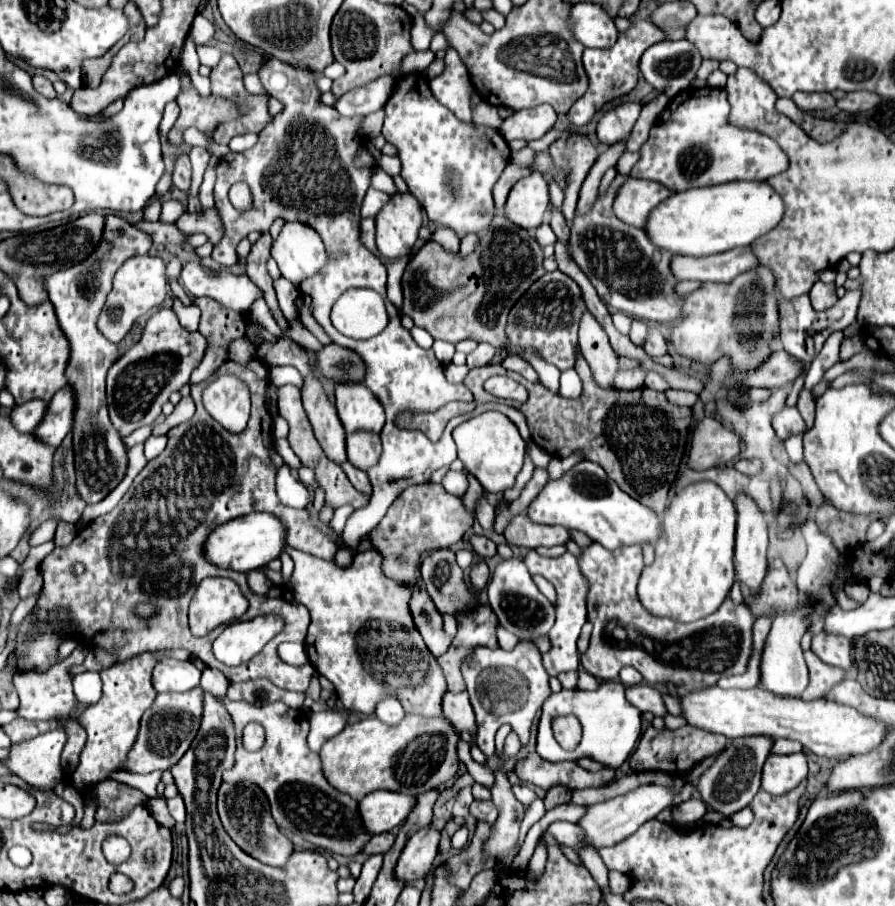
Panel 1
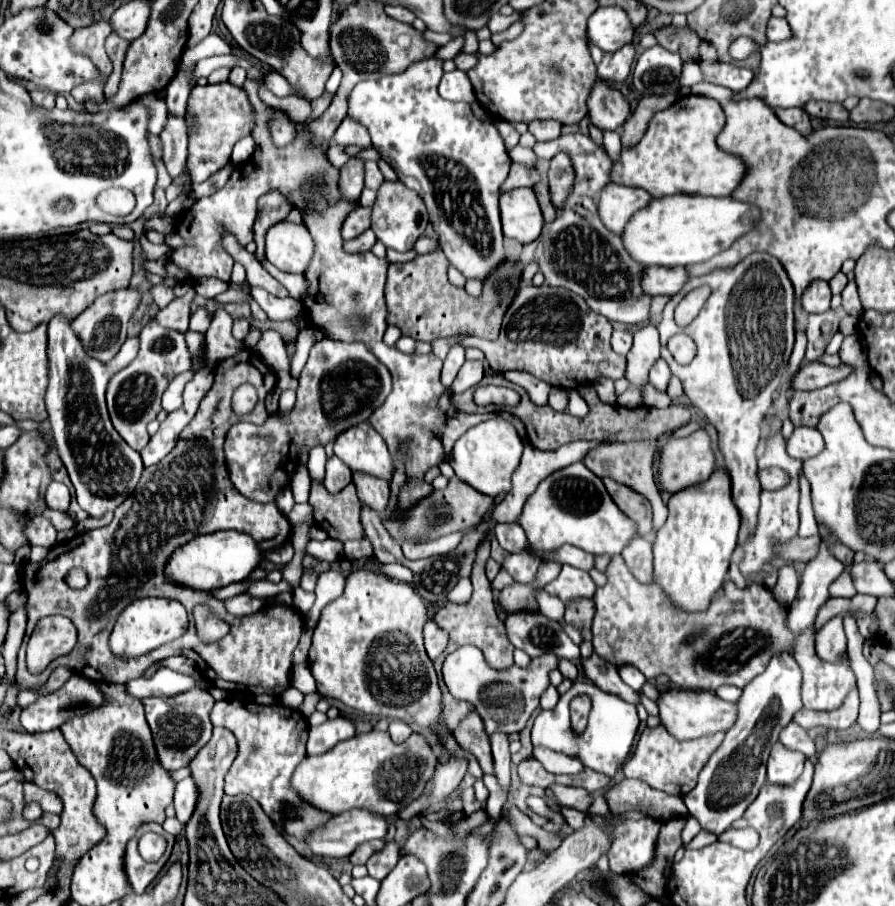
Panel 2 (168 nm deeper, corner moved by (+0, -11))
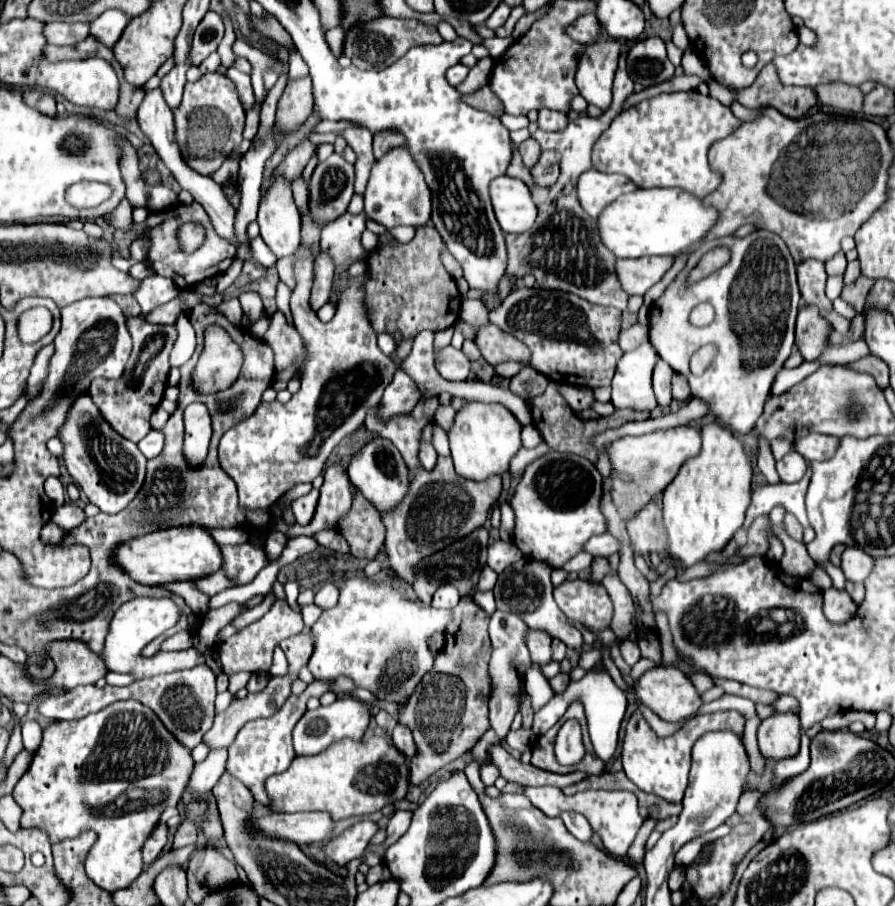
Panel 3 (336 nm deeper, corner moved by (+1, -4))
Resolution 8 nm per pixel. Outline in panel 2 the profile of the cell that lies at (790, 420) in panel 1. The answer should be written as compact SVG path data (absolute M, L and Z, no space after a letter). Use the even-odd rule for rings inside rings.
M799 426L787 438L787 454L799 460L811 458L823 450L823 436L817 428Z

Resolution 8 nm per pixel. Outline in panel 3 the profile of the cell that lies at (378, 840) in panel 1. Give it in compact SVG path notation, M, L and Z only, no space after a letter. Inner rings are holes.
M360 821L348 827L338 837L332 837L324 845L324 855L330 857L338 867L346 867L348 861L362 857L368 841L378 831L378 825L372 821Z

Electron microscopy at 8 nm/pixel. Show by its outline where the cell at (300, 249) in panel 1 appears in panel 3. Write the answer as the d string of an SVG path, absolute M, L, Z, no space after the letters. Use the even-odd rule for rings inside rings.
M274 177L270 191L262 193L258 207L260 235L274 255L288 257L300 245L300 211L294 205L292 187L286 177Z

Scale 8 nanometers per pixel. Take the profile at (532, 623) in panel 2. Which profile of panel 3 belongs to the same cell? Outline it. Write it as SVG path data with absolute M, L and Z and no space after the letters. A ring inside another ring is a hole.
M534 629L528 631L526 643L528 643L528 649L530 649L530 655L532 655L534 663L544 665L544 663L552 661L550 641L552 641L552 637L548 633L544 633L544 631L534 631Z

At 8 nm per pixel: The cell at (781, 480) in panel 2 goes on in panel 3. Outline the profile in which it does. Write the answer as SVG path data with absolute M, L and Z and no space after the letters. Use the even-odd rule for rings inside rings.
M790 451L788 455L784 455L784 459L780 459L776 463L776 469L778 469L778 475L784 483L796 483L804 477L804 473L808 469L808 463L800 453Z

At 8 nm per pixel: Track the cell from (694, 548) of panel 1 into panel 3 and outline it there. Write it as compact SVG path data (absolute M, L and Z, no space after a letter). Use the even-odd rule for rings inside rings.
M706 423L700 431L702 435L702 449L698 457L690 457L684 461L678 475L672 483L664 489L664 525L668 529L668 551L676 555L684 565L700 563L708 553L722 551L722 547L732 539L734 531L742 527L744 513L750 505L750 483L752 483L752 453L744 447L740 437L734 437L730 429L722 423Z

